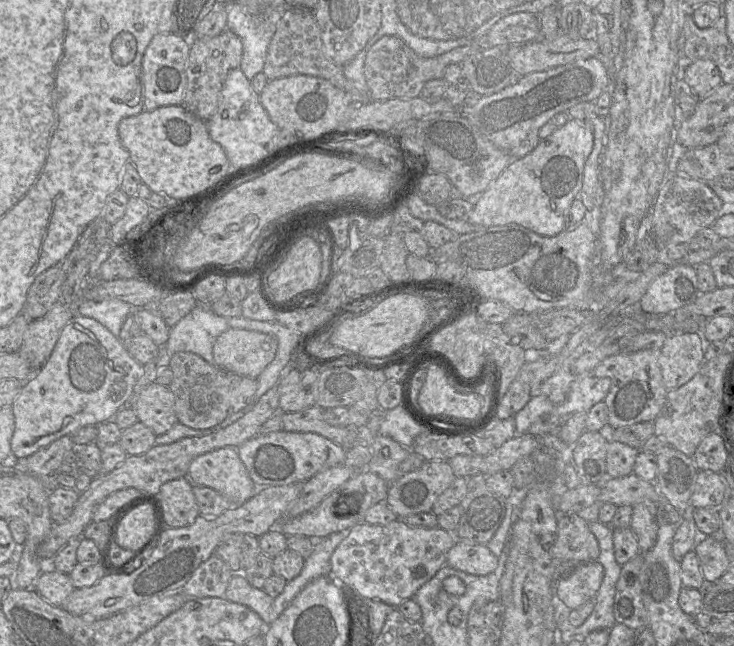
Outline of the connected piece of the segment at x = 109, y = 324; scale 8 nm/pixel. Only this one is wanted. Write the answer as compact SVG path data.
M79 300L77 315L92 318L106 327L114 336L119 337L121 327L127 316L133 313L128 303L121 300Z

